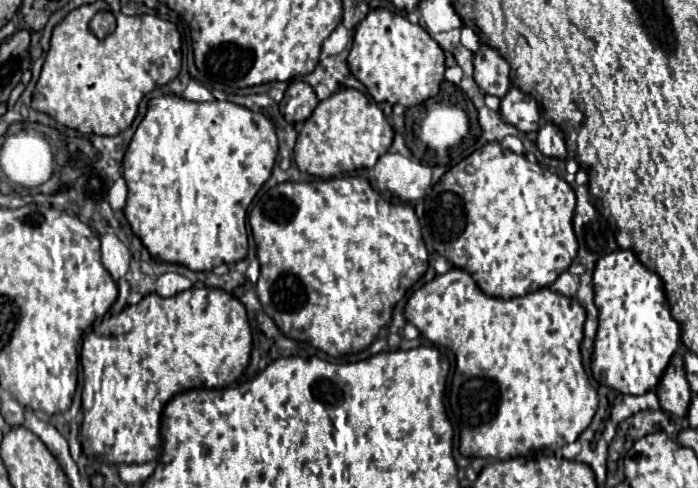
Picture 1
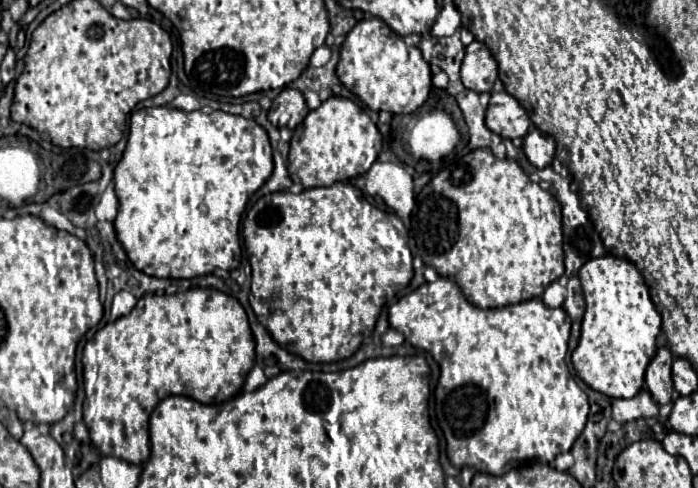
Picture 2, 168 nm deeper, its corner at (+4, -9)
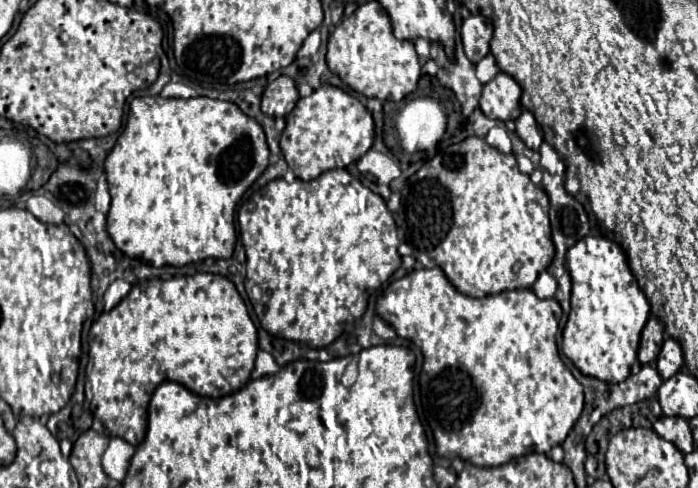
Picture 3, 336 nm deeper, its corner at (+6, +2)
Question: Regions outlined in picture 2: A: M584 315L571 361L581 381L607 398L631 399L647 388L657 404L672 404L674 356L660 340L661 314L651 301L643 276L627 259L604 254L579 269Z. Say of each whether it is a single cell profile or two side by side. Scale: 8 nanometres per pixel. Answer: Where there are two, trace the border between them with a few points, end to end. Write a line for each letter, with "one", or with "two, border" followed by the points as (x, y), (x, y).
A: two, border (659, 342), (654, 355), (643, 372), (643, 384), (645, 386)

